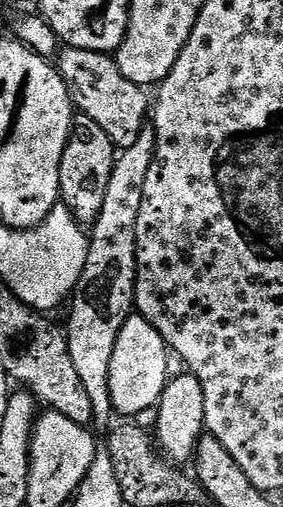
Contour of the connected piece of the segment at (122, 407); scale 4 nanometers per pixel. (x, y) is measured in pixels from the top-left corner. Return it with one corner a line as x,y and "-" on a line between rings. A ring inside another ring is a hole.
134,313
124,321
123,328
120,329
119,337
116,339
115,349
112,352
111,365
108,370
108,389
111,393
111,405
113,410
122,415
142,415
146,410
157,408
168,380
171,378
170,359
168,348
162,334
154,328
140,314

